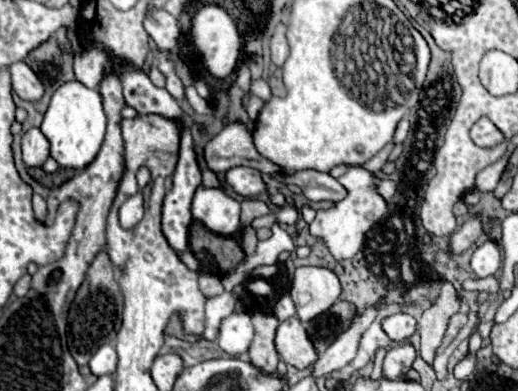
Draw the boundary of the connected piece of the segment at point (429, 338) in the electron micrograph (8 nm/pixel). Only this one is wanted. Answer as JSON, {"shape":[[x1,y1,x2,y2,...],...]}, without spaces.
{"shape":[[439,281,440,293,437,301,429,305,419,317,419,335,421,335,421,349,419,355,429,365,433,363,435,351,443,339,447,323,453,313,457,313,461,304,461,297,450,282]]}

